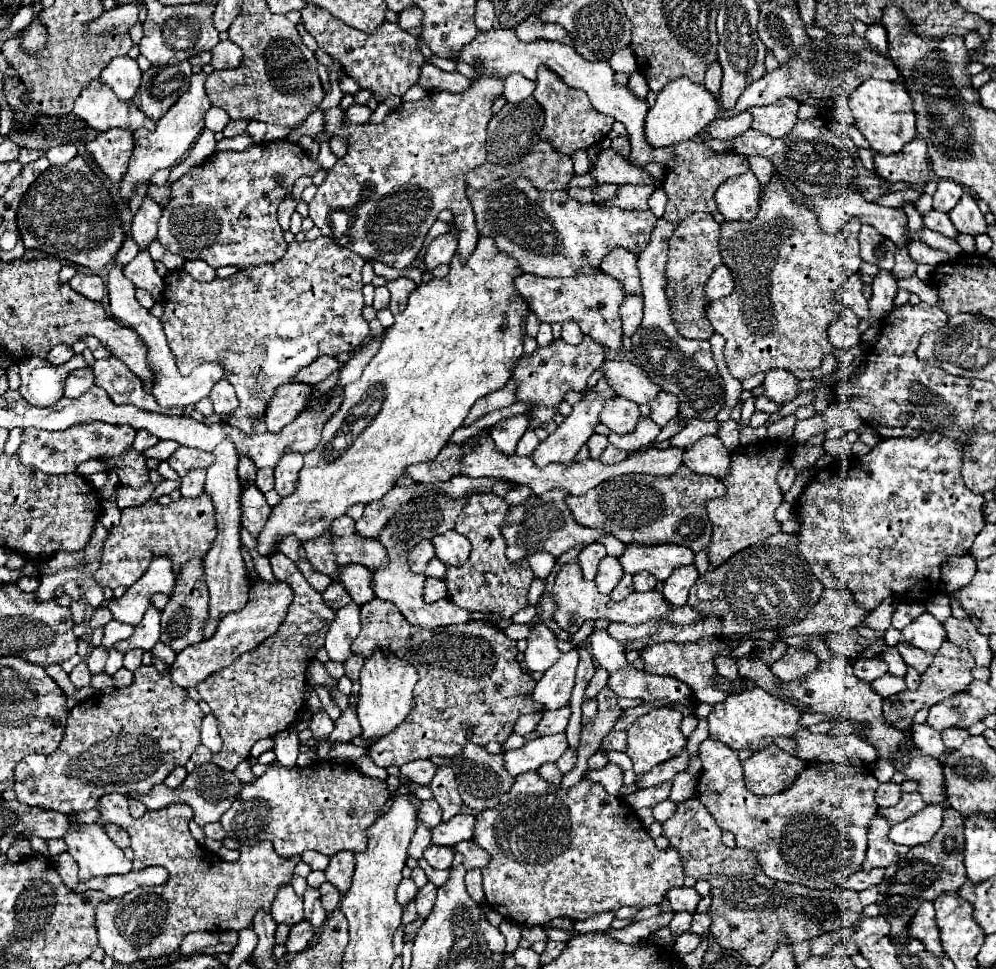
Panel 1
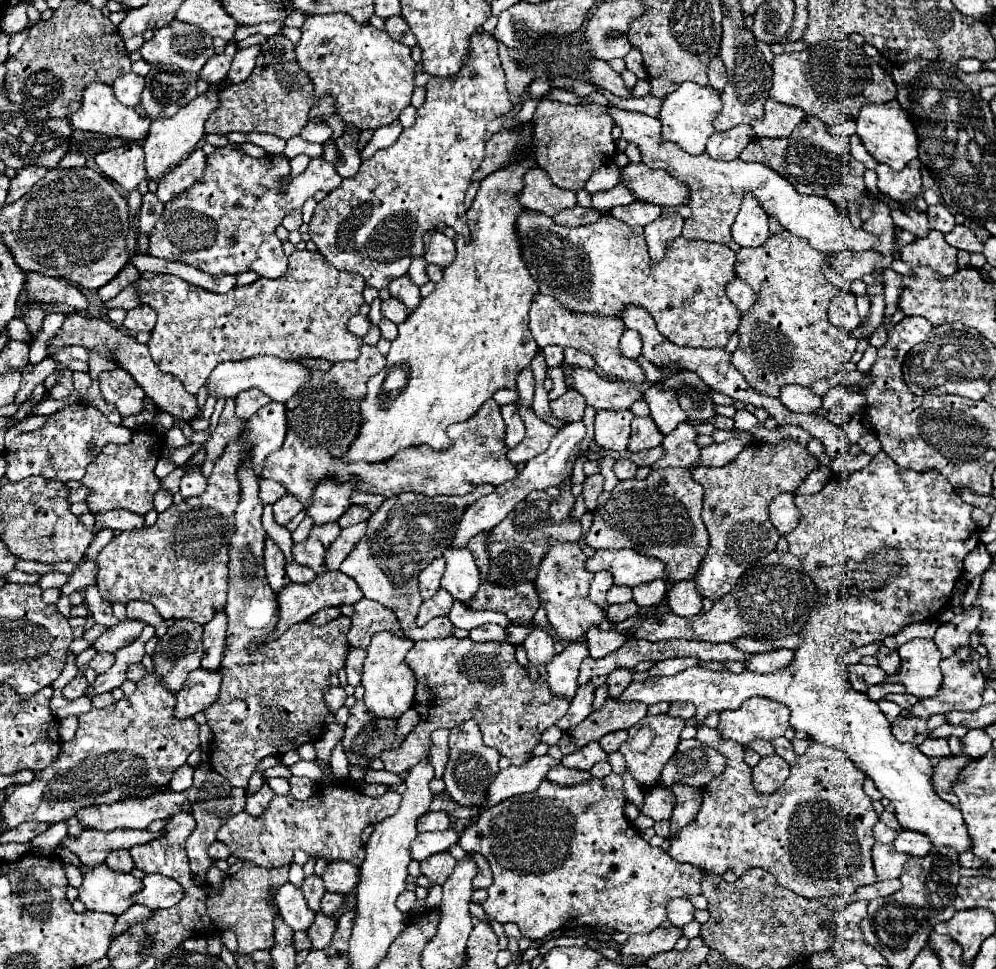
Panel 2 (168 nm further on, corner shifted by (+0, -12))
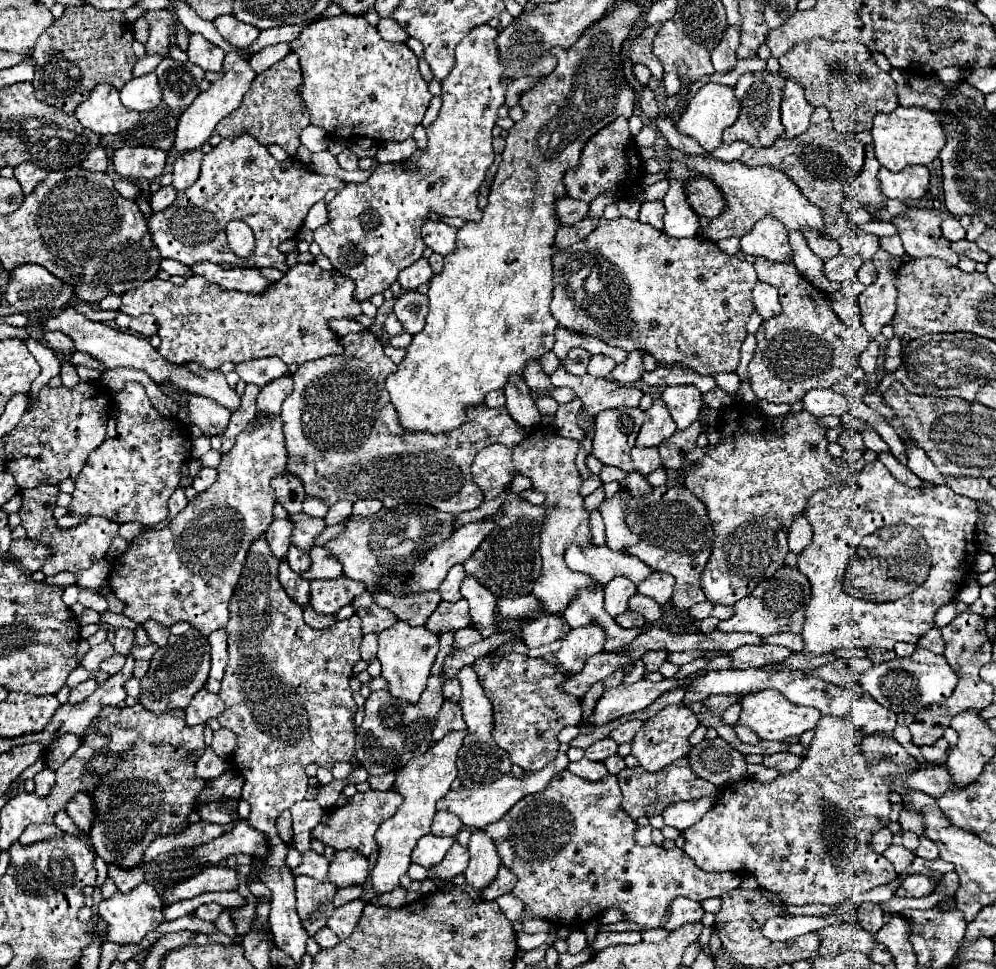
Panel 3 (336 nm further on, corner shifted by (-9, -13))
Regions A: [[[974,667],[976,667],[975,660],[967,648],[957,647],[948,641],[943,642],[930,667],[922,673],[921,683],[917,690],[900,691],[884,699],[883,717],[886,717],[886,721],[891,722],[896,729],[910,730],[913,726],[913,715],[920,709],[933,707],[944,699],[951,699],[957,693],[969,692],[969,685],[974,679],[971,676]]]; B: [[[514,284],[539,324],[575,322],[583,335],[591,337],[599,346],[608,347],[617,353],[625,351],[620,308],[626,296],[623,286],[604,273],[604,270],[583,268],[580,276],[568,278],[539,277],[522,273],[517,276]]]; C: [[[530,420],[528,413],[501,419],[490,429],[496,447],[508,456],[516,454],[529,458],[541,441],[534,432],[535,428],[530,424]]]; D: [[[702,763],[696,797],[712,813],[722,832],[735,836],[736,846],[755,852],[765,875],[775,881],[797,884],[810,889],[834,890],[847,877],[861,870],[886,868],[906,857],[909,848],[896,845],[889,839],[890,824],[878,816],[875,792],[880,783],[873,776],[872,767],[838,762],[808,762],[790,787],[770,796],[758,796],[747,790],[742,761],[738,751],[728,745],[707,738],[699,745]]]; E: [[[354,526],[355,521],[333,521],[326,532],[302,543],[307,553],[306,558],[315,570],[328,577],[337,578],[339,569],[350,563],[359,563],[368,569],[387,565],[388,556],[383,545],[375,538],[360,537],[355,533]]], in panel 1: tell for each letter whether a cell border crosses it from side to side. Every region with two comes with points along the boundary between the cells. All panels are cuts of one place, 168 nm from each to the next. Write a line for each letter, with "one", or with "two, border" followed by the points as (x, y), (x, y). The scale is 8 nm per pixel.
A: one
B: one
C: two, border (531, 424), (516, 443), (515, 453)
D: two, border (876, 813), (867, 828), (867, 848), (862, 869)
E: one

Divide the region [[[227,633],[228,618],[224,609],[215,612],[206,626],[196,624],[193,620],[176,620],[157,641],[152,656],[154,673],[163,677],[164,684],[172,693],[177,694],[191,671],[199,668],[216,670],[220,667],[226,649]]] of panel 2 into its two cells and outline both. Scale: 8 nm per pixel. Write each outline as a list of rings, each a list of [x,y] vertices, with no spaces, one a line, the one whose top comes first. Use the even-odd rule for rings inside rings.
[[[224,609],[215,612],[215,615],[204,626],[202,644],[204,654],[200,668],[216,670],[223,660],[227,644],[228,618]]]
[[[176,620],[159,638],[152,660],[155,672],[163,677],[172,693],[178,691],[189,673],[199,669],[204,654],[204,626],[193,620]]]

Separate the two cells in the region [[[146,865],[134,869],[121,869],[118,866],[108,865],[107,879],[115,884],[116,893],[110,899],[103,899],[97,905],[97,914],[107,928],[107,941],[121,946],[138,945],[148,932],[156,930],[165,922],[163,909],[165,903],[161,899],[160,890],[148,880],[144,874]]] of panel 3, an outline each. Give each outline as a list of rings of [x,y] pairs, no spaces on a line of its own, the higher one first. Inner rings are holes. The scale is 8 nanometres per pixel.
[[[108,865],[107,879],[115,884],[117,891],[126,894],[141,882],[148,880],[149,877],[144,874],[144,869],[147,869],[146,865],[137,866],[134,869],[121,869],[118,866]]]
[[[145,880],[132,889],[131,892],[116,891],[110,899],[103,899],[97,905],[97,914],[107,928],[107,941],[114,942],[121,946],[138,945],[148,932],[156,930],[165,922],[163,909],[165,903],[161,899],[160,890],[153,885],[152,881]]]

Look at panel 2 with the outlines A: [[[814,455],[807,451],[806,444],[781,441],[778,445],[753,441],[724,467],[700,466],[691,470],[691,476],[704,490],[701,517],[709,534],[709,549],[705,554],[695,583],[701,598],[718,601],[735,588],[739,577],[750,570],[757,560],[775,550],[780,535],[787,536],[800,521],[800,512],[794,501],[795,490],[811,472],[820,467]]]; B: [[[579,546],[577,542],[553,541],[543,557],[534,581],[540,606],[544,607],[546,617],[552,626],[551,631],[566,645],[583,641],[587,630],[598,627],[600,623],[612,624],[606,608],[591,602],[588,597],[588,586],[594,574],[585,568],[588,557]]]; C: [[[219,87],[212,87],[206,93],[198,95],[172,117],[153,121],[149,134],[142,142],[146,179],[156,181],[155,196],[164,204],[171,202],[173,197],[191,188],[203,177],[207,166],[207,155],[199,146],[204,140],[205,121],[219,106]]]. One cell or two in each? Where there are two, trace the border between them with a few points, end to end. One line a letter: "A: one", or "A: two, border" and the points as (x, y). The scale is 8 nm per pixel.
A: two, border (793, 494), (785, 491), (778, 493), (768, 504), (768, 519), (780, 534)
B: one
C: two, border (198, 145), (184, 160), (175, 165), (157, 181)

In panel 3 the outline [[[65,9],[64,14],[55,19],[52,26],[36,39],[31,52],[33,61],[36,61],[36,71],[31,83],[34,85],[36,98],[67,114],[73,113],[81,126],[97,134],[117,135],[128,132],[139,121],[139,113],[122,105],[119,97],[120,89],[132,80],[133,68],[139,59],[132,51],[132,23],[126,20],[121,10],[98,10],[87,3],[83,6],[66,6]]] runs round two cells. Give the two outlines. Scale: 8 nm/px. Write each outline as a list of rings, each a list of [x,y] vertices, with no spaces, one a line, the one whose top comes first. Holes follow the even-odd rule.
[[[91,4],[66,6],[64,14],[36,39],[31,52],[36,61],[32,85],[36,98],[67,114],[88,99],[98,84],[110,84],[120,91],[133,77],[138,57],[132,51],[132,23],[121,10],[98,10]]]
[[[98,84],[74,109],[81,126],[101,135],[126,133],[139,121],[139,113],[122,105],[119,91],[110,84]]]

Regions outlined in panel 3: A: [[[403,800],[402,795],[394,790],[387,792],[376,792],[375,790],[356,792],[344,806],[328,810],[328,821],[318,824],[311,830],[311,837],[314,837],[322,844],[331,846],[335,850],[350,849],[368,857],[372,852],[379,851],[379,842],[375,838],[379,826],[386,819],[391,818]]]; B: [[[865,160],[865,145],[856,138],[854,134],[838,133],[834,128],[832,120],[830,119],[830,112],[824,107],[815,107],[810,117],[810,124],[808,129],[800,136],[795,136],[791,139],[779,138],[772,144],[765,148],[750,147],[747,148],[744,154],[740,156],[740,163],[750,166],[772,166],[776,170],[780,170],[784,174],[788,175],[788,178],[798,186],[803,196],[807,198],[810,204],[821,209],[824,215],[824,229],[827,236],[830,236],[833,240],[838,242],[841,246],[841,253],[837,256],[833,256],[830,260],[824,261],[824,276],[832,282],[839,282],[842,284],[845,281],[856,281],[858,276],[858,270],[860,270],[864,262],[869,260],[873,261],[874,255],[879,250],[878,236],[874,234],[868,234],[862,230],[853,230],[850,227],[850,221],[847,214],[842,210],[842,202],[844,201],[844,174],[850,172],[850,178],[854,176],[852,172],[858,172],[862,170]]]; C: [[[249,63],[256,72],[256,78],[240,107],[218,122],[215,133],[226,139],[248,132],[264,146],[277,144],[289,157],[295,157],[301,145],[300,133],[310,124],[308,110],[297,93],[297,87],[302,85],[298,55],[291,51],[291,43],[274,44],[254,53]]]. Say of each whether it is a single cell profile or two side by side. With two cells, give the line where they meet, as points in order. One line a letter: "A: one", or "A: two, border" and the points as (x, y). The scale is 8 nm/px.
A: one
B: two, border (840, 253), (847, 256), (857, 255), (863, 262)
C: two, border (291, 51), (282, 59), (256, 75)

